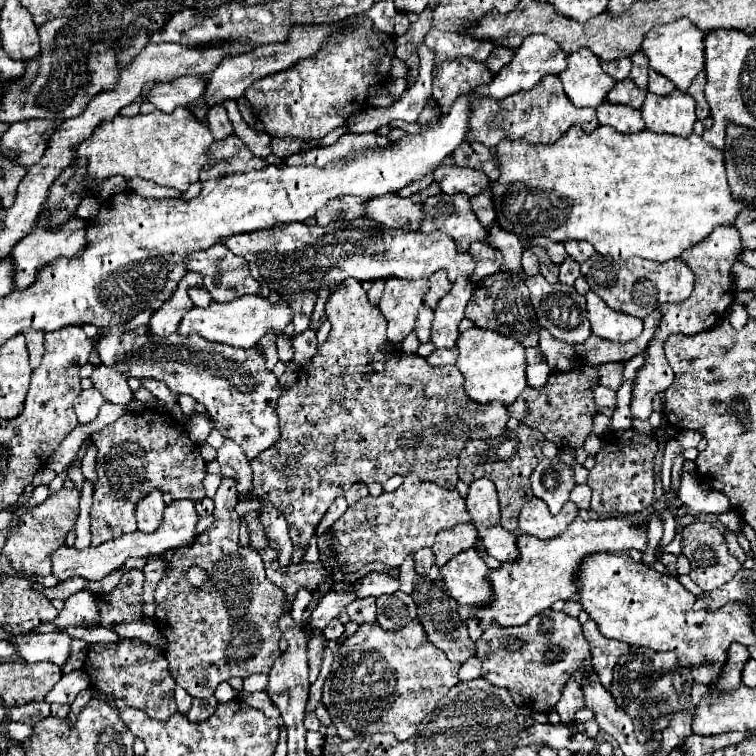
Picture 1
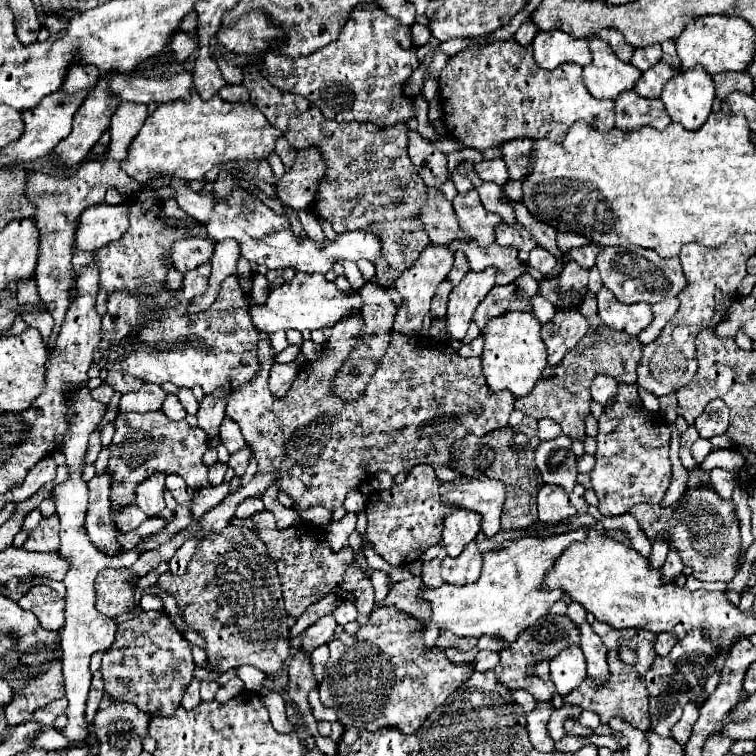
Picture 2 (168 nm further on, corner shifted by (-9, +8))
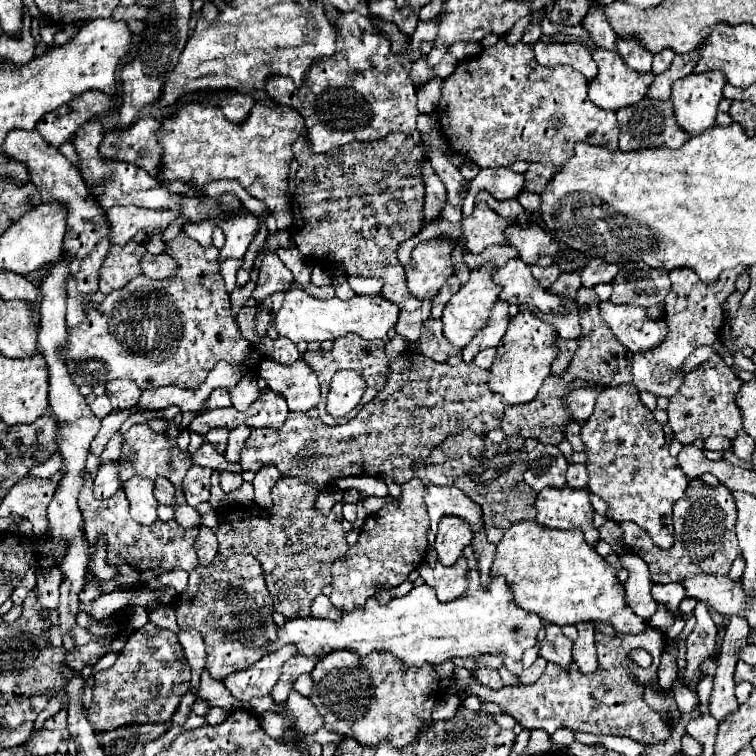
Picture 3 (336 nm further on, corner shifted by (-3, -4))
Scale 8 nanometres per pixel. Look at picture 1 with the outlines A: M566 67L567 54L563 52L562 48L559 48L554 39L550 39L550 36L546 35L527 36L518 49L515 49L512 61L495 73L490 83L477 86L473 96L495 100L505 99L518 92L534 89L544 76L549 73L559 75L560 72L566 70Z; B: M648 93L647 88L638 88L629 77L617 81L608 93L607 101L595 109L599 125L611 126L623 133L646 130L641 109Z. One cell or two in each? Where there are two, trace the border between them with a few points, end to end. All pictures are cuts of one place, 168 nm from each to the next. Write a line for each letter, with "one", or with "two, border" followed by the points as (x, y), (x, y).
A: one
B: two, border (607, 101), (610, 100), (613, 103), (621, 103), (640, 109)

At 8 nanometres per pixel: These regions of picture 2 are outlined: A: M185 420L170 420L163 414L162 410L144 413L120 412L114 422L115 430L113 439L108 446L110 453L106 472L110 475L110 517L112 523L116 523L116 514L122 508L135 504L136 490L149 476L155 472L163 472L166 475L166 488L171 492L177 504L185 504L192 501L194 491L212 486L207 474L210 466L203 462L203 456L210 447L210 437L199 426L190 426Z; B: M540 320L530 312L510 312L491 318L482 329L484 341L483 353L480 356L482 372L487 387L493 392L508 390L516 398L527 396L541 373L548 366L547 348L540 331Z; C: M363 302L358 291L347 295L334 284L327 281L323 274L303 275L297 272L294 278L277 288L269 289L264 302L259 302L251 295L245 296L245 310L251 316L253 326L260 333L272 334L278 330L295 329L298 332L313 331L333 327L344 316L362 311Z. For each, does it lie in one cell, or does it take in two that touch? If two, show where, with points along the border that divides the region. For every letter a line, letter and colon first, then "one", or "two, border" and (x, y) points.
A: two, border (166, 475), (169, 473), (178, 474), (194, 490)
B: one
C: one

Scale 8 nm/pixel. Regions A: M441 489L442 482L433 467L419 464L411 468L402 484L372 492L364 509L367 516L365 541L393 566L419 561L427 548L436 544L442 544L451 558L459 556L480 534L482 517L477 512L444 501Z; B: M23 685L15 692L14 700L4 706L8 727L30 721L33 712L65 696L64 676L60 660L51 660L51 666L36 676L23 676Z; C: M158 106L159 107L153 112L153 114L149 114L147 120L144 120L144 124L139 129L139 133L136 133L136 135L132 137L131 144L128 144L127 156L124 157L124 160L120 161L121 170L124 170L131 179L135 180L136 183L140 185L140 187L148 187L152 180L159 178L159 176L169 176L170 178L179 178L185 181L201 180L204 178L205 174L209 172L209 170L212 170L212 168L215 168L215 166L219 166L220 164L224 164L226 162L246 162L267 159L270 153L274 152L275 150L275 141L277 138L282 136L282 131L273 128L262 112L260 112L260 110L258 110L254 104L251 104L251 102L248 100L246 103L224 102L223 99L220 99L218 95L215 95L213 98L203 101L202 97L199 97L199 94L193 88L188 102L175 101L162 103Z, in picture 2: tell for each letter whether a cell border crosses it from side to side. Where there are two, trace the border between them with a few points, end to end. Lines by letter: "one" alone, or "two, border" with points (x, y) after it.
A: two, border (460, 507), (452, 510), (444, 518), (441, 531), (442, 543)
B: one
C: one

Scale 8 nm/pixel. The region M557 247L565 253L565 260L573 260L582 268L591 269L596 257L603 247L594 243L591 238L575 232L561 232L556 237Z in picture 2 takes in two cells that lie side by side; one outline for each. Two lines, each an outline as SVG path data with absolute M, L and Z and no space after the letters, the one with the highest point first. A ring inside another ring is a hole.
M561 232L556 237L557 247L566 254L568 249L576 248L578 246L585 246L592 243L592 239L582 234L575 232Z
M592 242L585 246L568 249L564 258L573 260L575 263L582 265L582 268L591 269L596 262L596 257L601 253L603 247Z

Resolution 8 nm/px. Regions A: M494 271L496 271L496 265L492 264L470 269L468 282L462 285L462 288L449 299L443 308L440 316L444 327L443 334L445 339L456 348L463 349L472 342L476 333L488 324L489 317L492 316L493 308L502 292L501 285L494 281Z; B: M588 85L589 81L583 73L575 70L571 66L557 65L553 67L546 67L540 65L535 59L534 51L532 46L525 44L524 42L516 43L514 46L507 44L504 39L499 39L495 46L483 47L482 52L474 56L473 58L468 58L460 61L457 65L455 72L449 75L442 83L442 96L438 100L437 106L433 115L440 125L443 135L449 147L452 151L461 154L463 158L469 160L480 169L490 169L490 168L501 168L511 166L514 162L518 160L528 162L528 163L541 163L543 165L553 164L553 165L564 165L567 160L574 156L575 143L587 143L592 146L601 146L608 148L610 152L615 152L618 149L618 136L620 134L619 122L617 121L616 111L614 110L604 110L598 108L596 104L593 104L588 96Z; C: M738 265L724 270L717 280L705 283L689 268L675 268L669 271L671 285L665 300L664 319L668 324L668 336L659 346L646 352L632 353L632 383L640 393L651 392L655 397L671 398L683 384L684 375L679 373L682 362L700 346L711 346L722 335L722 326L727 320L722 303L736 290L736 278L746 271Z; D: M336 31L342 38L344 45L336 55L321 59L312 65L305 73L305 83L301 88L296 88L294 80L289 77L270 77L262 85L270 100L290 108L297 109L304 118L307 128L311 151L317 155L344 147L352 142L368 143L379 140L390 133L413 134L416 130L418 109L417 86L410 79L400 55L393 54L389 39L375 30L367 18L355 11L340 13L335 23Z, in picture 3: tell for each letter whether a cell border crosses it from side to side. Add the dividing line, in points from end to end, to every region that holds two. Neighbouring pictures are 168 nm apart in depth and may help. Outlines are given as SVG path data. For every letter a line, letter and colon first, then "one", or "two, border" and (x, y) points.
A: one
B: one
C: one
D: one

